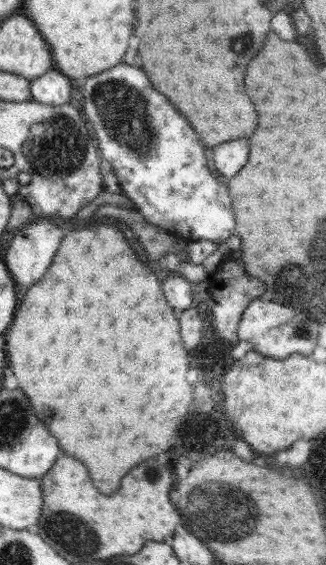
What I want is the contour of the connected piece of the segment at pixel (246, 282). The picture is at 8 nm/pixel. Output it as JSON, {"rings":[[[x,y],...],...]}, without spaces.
{"rings":[[[238,250],[234,254],[226,255],[221,260],[213,262],[213,272],[207,279],[209,284],[207,295],[210,299],[208,303],[212,304],[214,328],[222,339],[236,344],[238,344],[237,332],[243,311],[253,299],[262,298],[265,294],[264,283],[246,272],[241,258],[242,251]]]}

